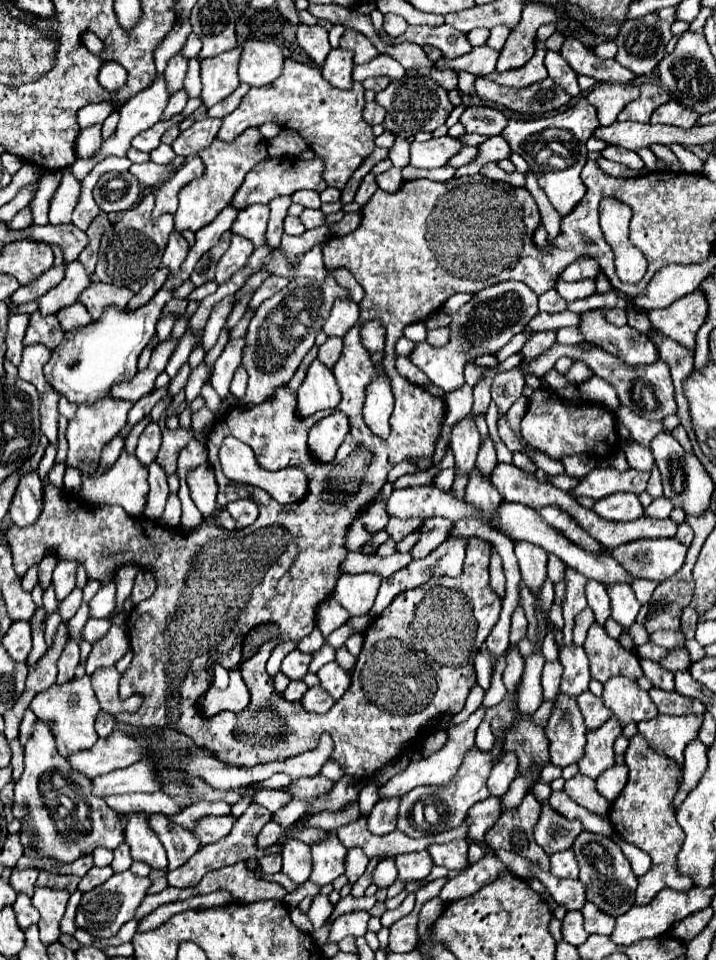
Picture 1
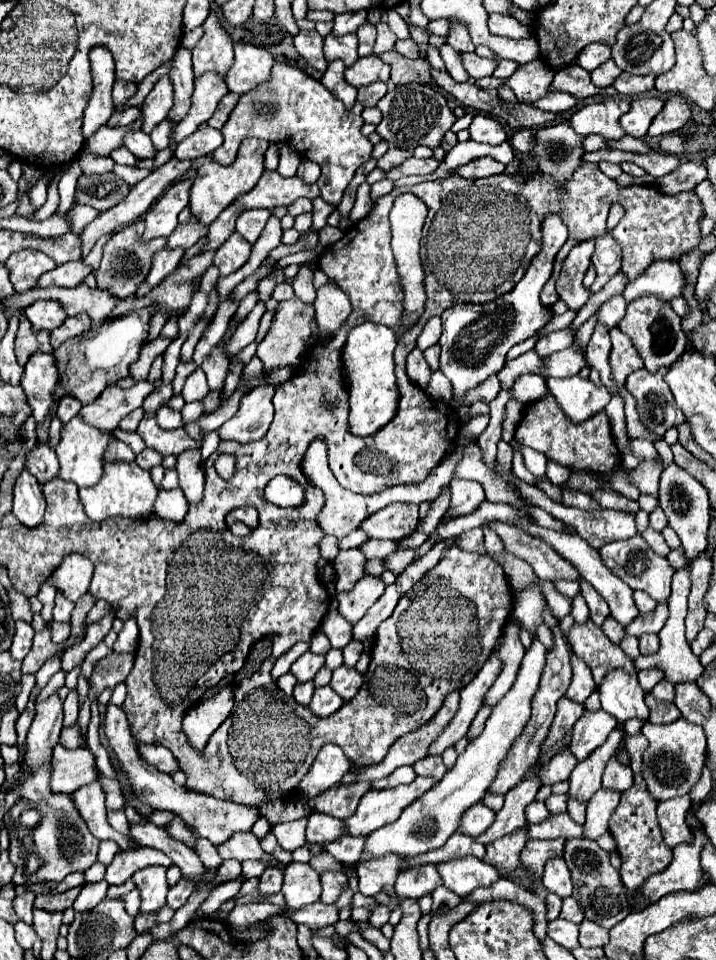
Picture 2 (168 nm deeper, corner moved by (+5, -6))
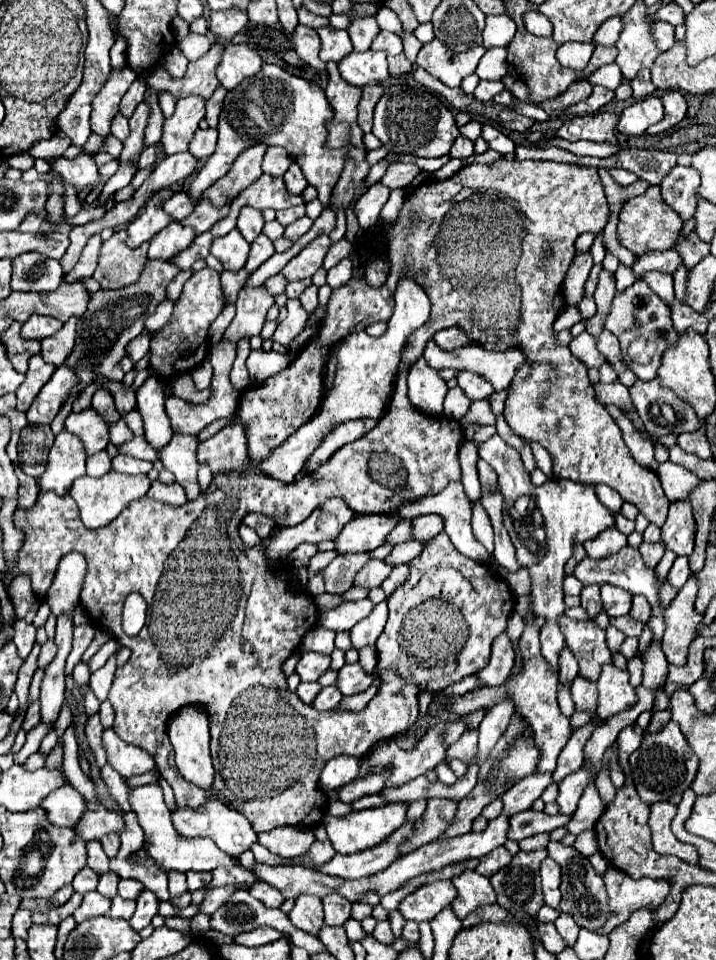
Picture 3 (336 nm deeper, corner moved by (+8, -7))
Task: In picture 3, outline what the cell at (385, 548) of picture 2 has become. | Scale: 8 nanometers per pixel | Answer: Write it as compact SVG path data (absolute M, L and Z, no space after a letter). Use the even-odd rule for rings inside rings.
M345 553L337 555L325 569L325 591L331 595L341 595L347 589L353 587L355 575L361 571L361 567L371 559L369 553Z

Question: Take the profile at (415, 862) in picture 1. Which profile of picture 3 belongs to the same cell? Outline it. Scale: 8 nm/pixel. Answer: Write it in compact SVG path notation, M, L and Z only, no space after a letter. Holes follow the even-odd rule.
M433 881L427 885L421 885L411 895L407 895L399 903L399 911L405 919L411 921L429 921L433 919L445 905L453 901L453 895L457 891L453 889L451 881Z

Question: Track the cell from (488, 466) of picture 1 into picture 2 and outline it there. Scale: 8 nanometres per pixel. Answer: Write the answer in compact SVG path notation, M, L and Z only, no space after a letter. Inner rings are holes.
M454 478L450 488L452 488L452 500L450 500L450 508L446 512L448 518L470 514L486 500L484 488L478 482Z

